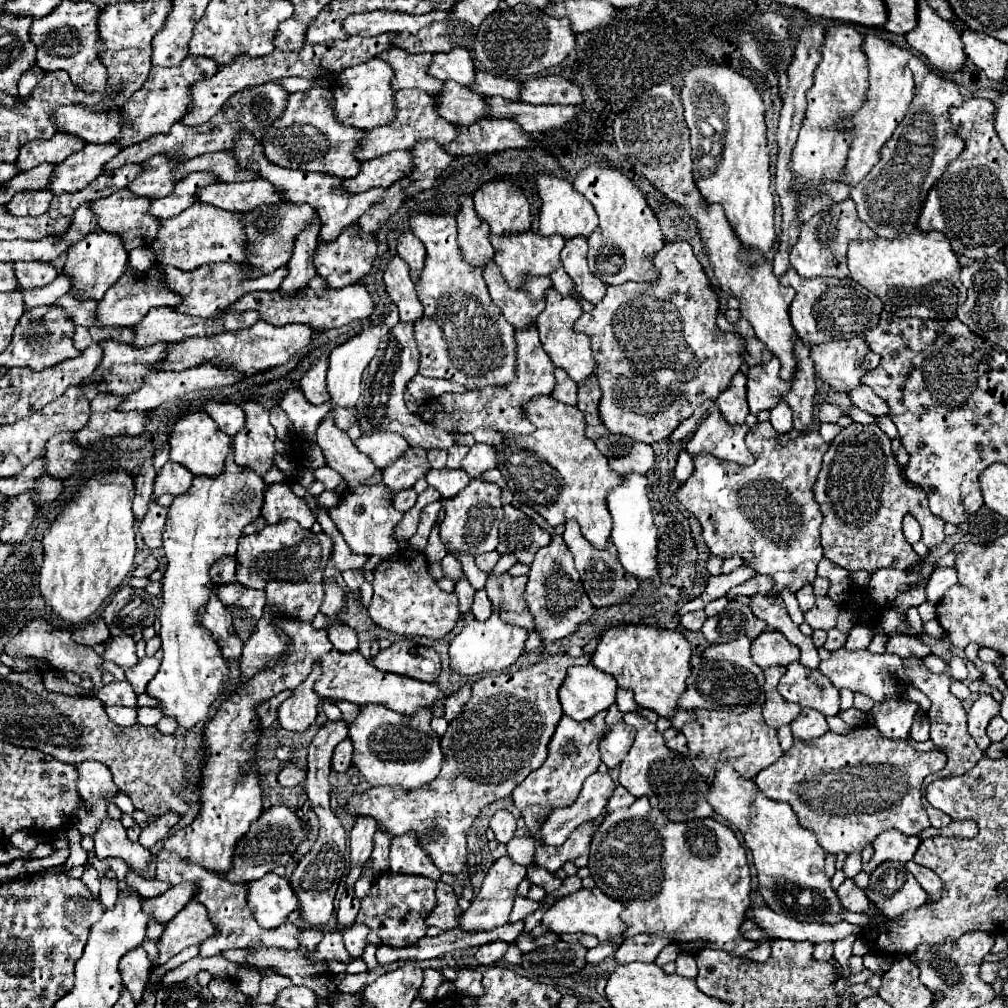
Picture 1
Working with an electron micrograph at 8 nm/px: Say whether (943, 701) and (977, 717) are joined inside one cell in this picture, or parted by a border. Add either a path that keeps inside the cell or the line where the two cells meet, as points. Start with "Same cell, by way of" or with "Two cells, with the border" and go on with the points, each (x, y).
Two cells, with the border (967, 713), (968, 733), (970, 733), (970, 735), (974, 738), (976, 745), (978, 745), (978, 747), (984, 752)

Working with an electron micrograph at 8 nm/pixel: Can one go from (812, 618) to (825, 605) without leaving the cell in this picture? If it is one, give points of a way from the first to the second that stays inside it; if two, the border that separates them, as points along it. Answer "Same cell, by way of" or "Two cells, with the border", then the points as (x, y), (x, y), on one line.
Same cell, by way of (815, 620)

